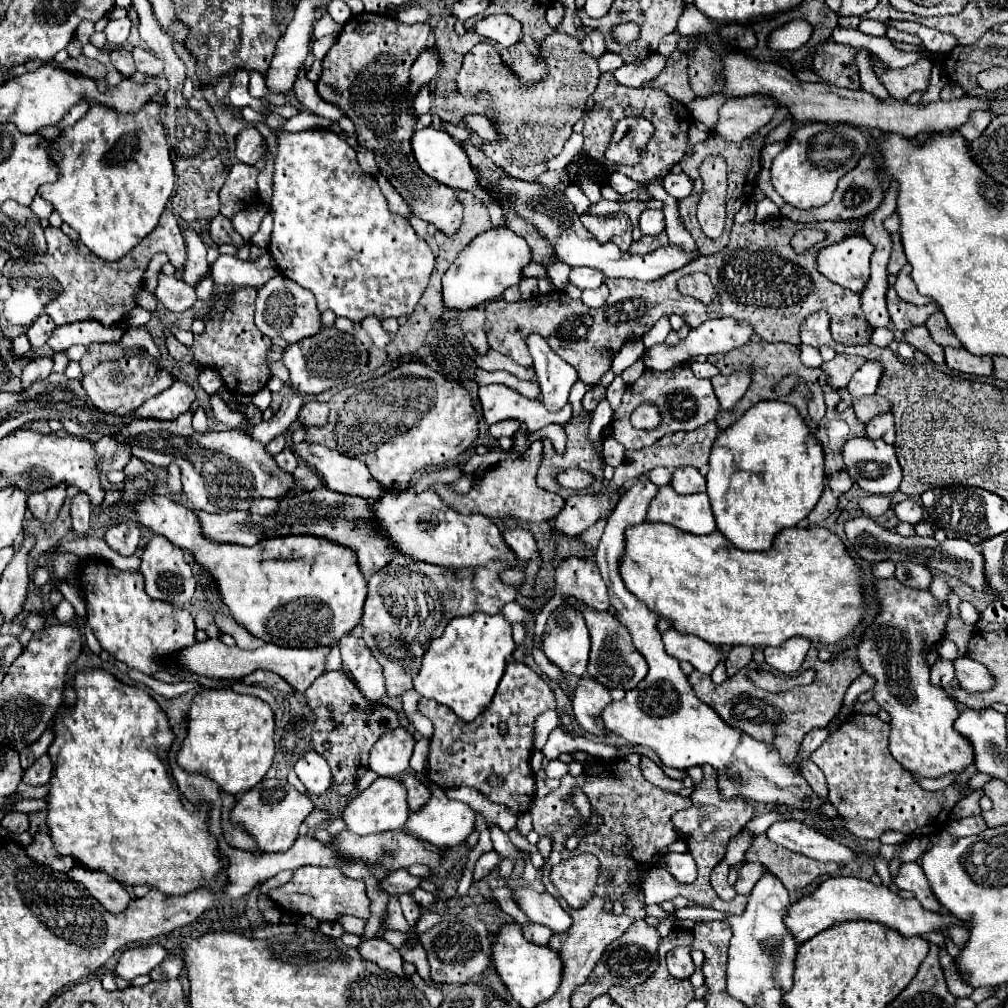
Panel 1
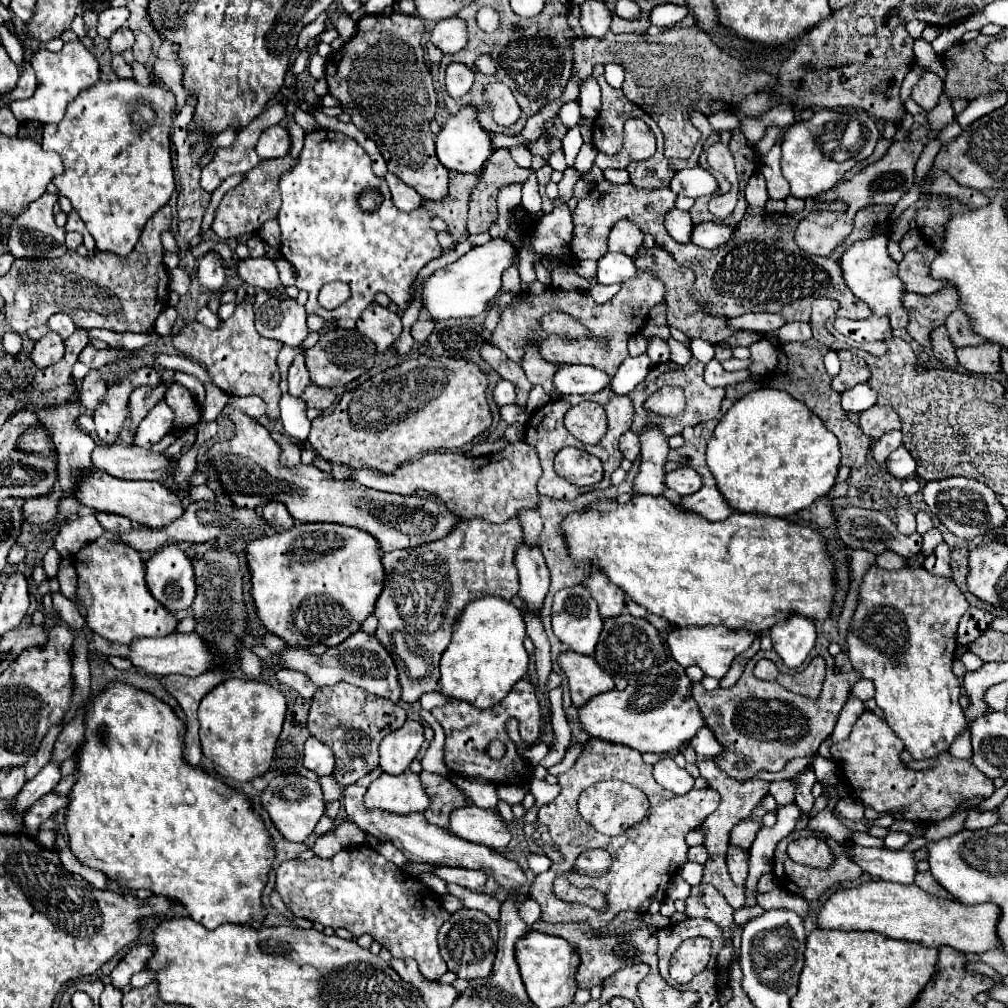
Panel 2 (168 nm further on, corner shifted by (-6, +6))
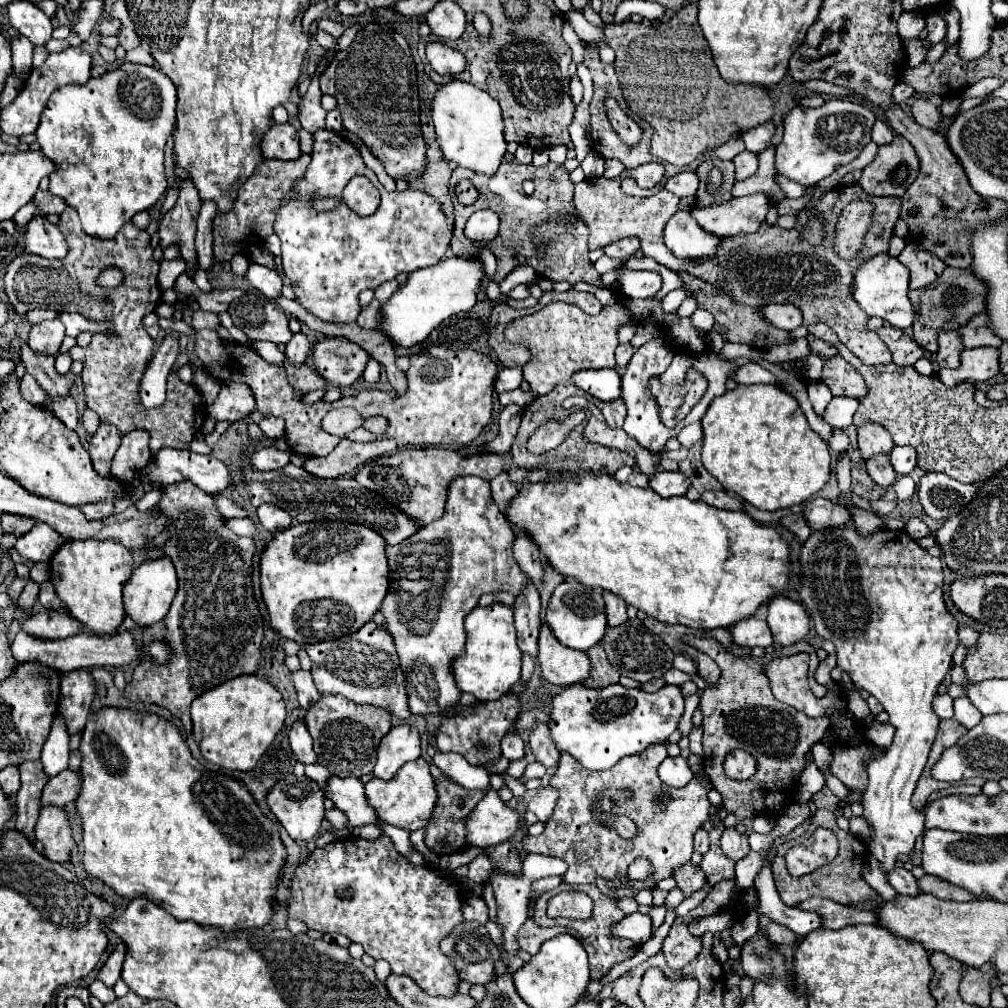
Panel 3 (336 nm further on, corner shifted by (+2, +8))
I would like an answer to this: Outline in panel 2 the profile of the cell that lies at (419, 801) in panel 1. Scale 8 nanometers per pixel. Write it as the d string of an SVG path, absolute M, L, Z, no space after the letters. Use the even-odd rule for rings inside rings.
M429 771L419 773L425 793L429 795L429 807L425 809L425 819L437 827L449 825L449 813L453 809L465 807L465 799L461 791L447 779Z

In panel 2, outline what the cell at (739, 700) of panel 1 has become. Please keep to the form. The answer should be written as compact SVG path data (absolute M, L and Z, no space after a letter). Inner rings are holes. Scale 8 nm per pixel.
M819 637L805 664L808 664L815 656L826 659L826 677L823 681L821 695L817 699L809 699L805 695L797 695L781 687L773 681L761 681L753 675L753 665L760 659L766 658L773 661L782 673L792 673L794 669L785 667L779 655L774 649L760 650L747 663L745 673L737 681L737 685L723 689L717 687L713 691L707 691L701 683L693 683L693 697L709 725L709 729L715 733L717 741L725 747L725 753L715 759L715 763L733 779L745 781L751 779L757 771L783 771L789 761L795 757L811 757L819 743L833 733L833 727L839 719L839 713L849 697L849 691L855 681L861 679L859 671L849 673L837 673L835 671L834 658L828 652L829 641L825 637ZM747 761L747 765L741 769L739 763Z

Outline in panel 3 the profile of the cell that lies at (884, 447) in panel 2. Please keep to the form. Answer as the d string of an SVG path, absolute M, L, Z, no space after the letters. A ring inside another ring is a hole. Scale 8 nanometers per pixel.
M879 455L879 457L869 459L867 471L869 471L871 479L881 487L891 487L897 479L897 473L893 471L893 467L889 463L889 455Z

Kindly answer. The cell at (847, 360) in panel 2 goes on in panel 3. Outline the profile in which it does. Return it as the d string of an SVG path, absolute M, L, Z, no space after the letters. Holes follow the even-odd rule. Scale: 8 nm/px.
M841 355L825 361L821 381L831 389L833 395L863 399L867 393L867 385L859 371L851 363L847 363Z

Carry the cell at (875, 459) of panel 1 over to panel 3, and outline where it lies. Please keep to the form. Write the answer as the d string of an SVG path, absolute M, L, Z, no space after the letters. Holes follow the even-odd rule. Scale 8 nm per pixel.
M895 447L891 451L891 465L899 475L909 475L917 465L917 451L913 447Z

